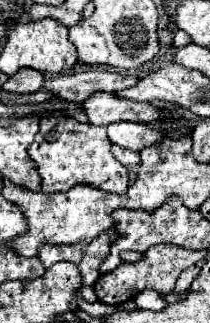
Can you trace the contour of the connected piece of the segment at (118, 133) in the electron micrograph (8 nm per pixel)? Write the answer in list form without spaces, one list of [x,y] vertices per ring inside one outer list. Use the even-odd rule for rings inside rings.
[[[112,123],[108,127],[108,137],[114,145],[136,153],[140,153],[144,147],[162,141],[154,127],[142,127],[142,123]]]

